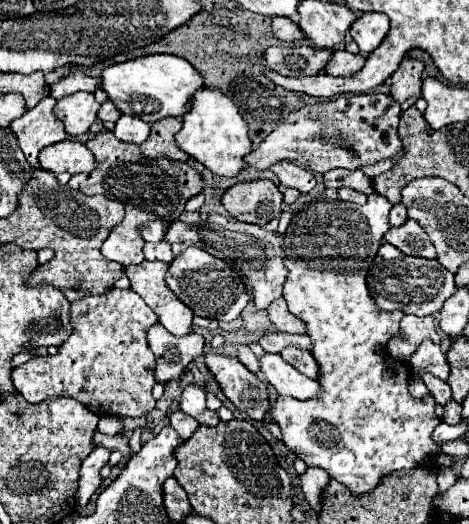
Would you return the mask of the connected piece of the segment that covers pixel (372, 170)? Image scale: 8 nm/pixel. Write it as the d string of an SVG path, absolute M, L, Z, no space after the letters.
M401 148L401 150L399 150L395 156L391 156L391 158L385 158L385 160L381 160L381 162L377 162L377 164L363 166L361 170L363 170L367 176L379 176L379 174L383 174L385 170L389 170L389 166L391 166L391 164L399 162L399 160L403 158L403 154L405 154L405 148Z

